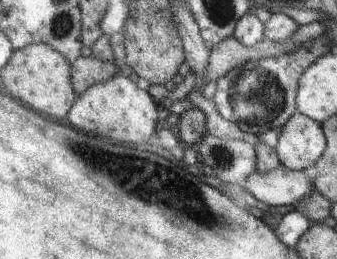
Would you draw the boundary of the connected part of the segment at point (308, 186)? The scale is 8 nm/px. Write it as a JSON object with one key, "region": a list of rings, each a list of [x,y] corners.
{"region":[[[282,165],[267,173],[255,170],[243,186],[255,199],[271,207],[297,207],[315,188],[313,171],[293,171]]]}

